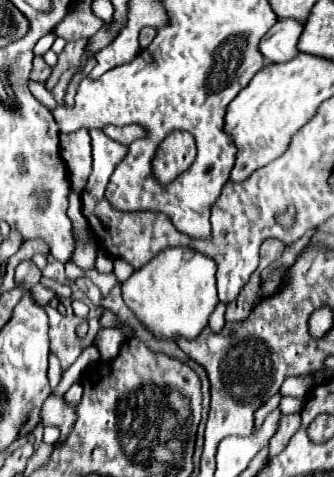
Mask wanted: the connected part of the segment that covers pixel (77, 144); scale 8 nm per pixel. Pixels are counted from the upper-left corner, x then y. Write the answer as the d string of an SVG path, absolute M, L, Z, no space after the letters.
M80 129L76 133L60 135L60 155L66 161L72 189L80 193L92 173L92 149L88 131Z

